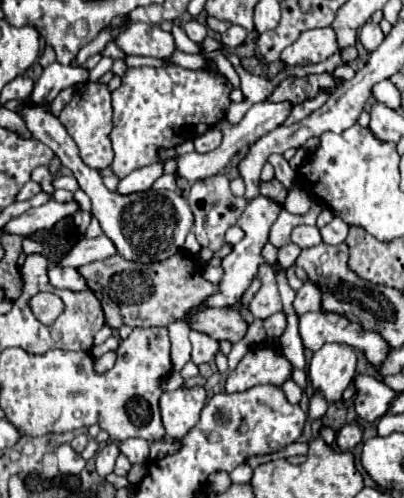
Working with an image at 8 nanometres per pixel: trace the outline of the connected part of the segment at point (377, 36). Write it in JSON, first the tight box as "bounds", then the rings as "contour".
{"bounds":[359,21,385,53],"contour":[[[367,21],[367,23],[359,29],[359,41],[361,41],[361,45],[363,45],[369,53],[371,53],[373,49],[377,49],[383,39],[385,39],[385,35],[383,35],[381,27],[379,27],[377,23],[373,23],[373,21]]]}

